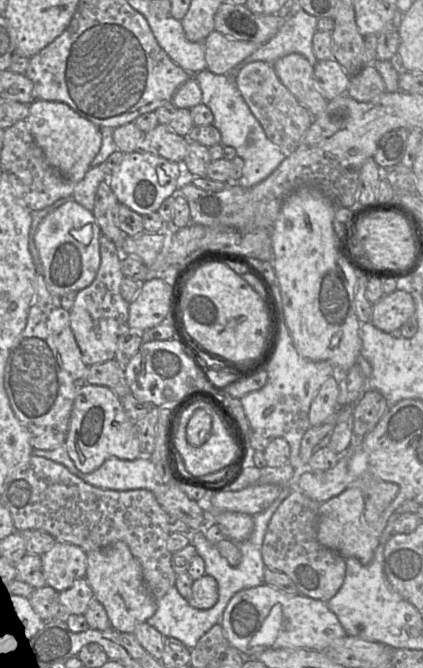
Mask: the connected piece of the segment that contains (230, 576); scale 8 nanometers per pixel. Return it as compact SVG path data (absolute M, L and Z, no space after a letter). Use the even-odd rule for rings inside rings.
M283 487L279 497L264 511L253 516L254 529L250 537L244 542L237 543L238 548L241 551L242 559L238 566L231 566L228 561L221 556L220 552L214 544L209 542L204 536L204 530L192 532L190 537L190 544L192 544L197 551L197 554L201 556L205 562L205 574L214 577L218 583L218 593L224 595L222 602L222 610L225 610L230 599L235 593L240 590L257 587L265 583L264 581L264 568L265 564L262 559L262 545L264 537L274 512L279 505L289 496L291 487Z

